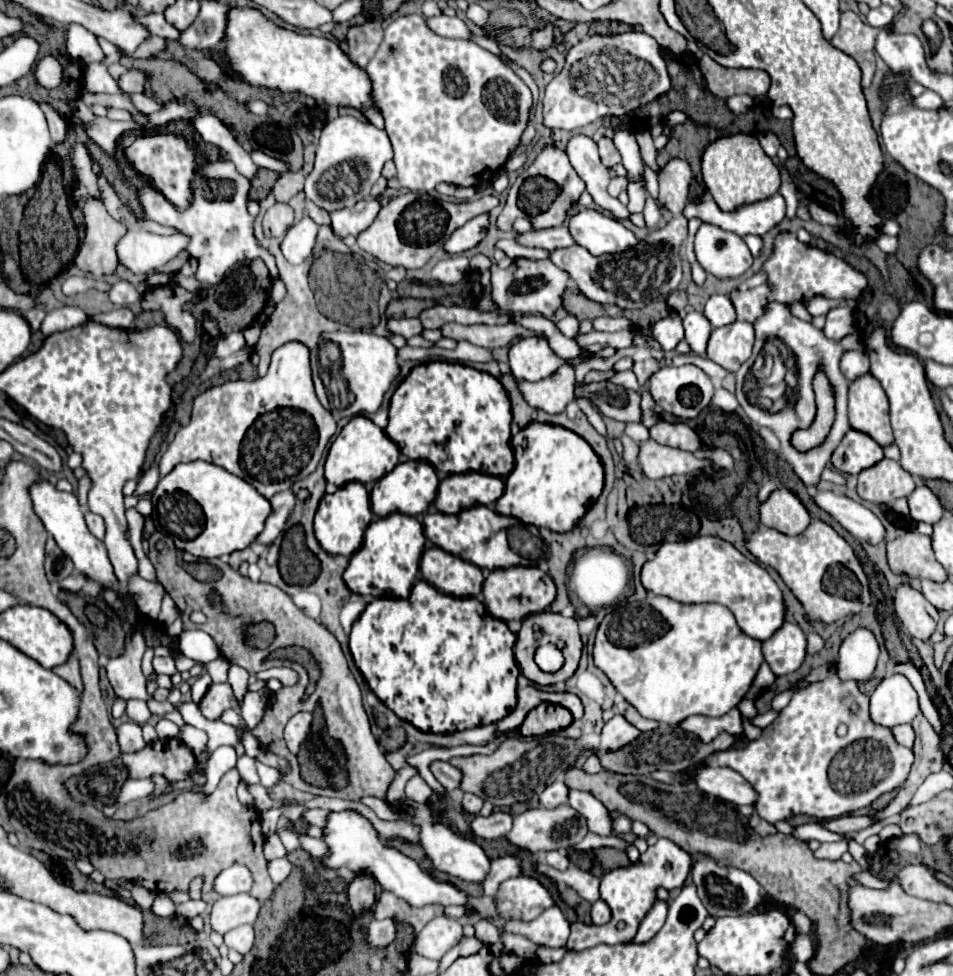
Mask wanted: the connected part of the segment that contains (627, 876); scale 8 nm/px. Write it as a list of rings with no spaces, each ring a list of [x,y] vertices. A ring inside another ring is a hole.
[[[660,838],[654,846],[650,846],[642,856],[640,864],[630,864],[628,868],[616,868],[602,876],[600,882],[600,896],[610,906],[612,918],[608,924],[594,926],[594,924],[572,924],[572,934],[568,938],[570,950],[584,950],[596,944],[620,944],[630,942],[642,918],[652,908],[656,900],[656,888],[663,887],[670,891],[673,888],[681,888],[688,878],[692,858],[686,850],[682,850],[678,844],[674,844],[668,838]]]

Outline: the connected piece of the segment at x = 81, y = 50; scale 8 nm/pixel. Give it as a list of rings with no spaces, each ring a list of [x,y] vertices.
[[[80,24],[68,26],[68,40],[66,40],[66,54],[82,64],[104,62],[104,52],[98,44],[98,38],[82,28]]]

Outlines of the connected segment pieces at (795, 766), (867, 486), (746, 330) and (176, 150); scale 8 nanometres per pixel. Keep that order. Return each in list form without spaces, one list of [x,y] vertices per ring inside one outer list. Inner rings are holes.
[[[834,674],[822,682],[814,682],[804,690],[798,690],[790,704],[780,712],[780,716],[762,730],[762,736],[754,742],[750,742],[746,748],[730,748],[718,754],[718,766],[728,766],[736,772],[740,772],[758,792],[756,812],[760,818],[768,820],[770,824],[776,824],[780,820],[788,820],[792,816],[812,816],[816,820],[834,820],[846,814],[852,814],[860,808],[870,806],[878,796],[892,792],[904,784],[908,778],[910,766],[914,762],[914,754],[910,748],[900,746],[896,738],[892,736],[890,728],[884,728],[876,722],[872,722],[868,712],[868,696],[860,694],[856,682],[840,682],[840,678]],[[844,722],[848,726],[848,734],[840,738],[836,734],[838,724]],[[856,740],[866,740],[866,766],[864,766],[864,790],[860,794],[840,794],[832,788],[828,780],[828,766],[832,758],[846,748],[848,744]]]
[[[884,458],[880,464],[858,474],[858,496],[874,504],[892,504],[896,498],[910,496],[916,480],[898,462]]]
[[[732,322],[724,328],[714,328],[708,342],[708,358],[728,372],[736,372],[752,354],[754,328],[750,322]]]
[[[154,134],[154,136],[144,136],[136,138],[128,148],[126,148],[126,160],[128,164],[150,178],[150,182],[178,208],[186,208],[192,200],[192,190],[190,190],[190,180],[192,172],[196,168],[194,162],[194,150],[176,136],[170,134]]]

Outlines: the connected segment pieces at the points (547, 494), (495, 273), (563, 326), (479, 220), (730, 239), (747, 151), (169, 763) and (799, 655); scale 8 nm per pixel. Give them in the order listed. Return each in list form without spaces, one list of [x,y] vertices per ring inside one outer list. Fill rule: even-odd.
[[[528,424],[524,432],[518,432],[512,438],[516,466],[506,478],[506,488],[500,500],[496,502],[496,510],[506,516],[514,516],[524,524],[532,524],[536,528],[550,528],[554,532],[570,532],[576,522],[592,508],[604,488],[604,468],[596,452],[592,452],[590,444],[568,432],[566,428],[552,426],[552,424]]]
[[[516,258],[510,268],[502,270],[496,264],[492,270],[492,298],[498,304],[500,312],[508,314],[542,314],[546,318],[554,318],[556,310],[564,308],[564,292],[570,280],[570,274],[558,268],[552,260],[526,260]]]
[[[566,316],[566,318],[562,318],[562,320],[558,320],[556,322],[556,326],[558,326],[558,330],[564,334],[564,336],[568,336],[568,338],[574,338],[578,332],[580,332],[580,320],[576,318],[576,316]]]
[[[488,214],[468,220],[462,228],[458,228],[448,238],[448,242],[444,244],[444,252],[448,252],[448,254],[462,254],[462,252],[478,246],[478,242],[486,236],[486,228],[488,228]]]
[[[706,222],[696,232],[694,252],[698,264],[716,278],[740,278],[754,262],[740,236]]]
[[[736,134],[726,136],[712,142],[702,156],[702,178],[712,194],[714,202],[724,212],[734,212],[744,204],[754,204],[758,200],[772,198],[782,184],[780,170],[776,164],[764,154],[756,136],[752,134]]]
[[[168,738],[152,742],[140,752],[124,754],[122,762],[126,764],[132,780],[162,774],[174,782],[188,778],[188,770],[192,770],[194,766],[194,756],[182,742]]]
[[[784,622],[784,628],[762,644],[762,652],[776,676],[792,674],[806,658],[806,634],[798,624]]]

